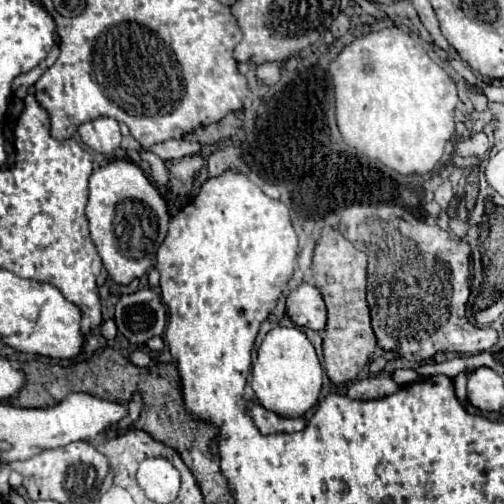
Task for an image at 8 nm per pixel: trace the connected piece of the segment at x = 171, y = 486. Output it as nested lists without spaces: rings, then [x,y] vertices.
[[[145,459],[139,465],[139,485],[155,503],[171,503],[179,493],[179,471],[167,459]]]

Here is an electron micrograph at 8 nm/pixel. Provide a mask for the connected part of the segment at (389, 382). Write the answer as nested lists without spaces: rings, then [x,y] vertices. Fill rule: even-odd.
[[[371,375],[369,379],[355,381],[347,389],[347,395],[351,399],[379,399],[383,395],[395,393],[397,389],[399,389],[399,385],[389,375]]]

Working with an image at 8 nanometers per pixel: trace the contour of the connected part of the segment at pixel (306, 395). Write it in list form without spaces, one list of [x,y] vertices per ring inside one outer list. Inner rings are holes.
[[[273,327],[261,341],[257,349],[257,359],[253,363],[251,385],[257,401],[277,415],[301,417],[317,403],[321,383],[323,369],[307,335],[297,327]]]

